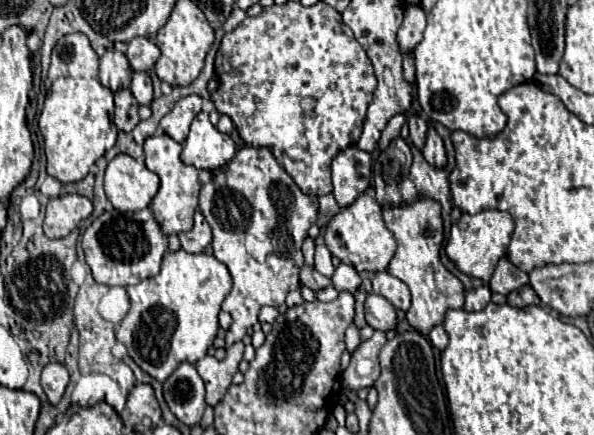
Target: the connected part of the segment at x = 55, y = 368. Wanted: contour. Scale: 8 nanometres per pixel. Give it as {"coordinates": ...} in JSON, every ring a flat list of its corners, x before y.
{"coordinates":[[51,362,51,364,47,364,43,368,43,372,41,372,41,386,43,386,45,394,47,394,47,400,53,406,59,404,67,384,69,384,69,372,67,372,67,368,63,364]]}

